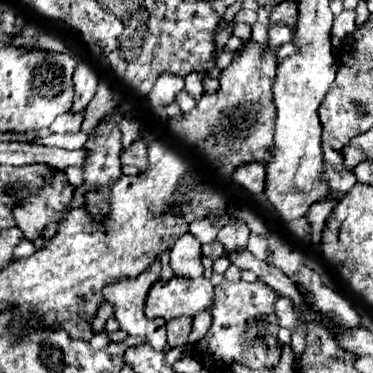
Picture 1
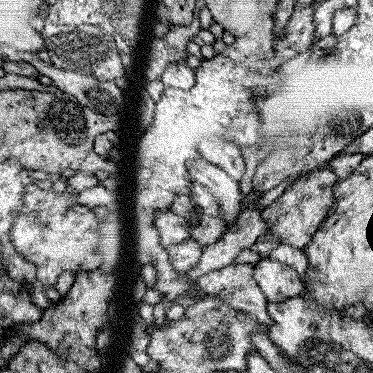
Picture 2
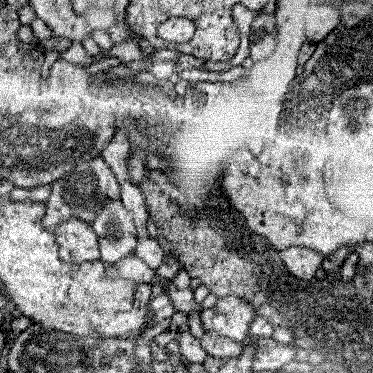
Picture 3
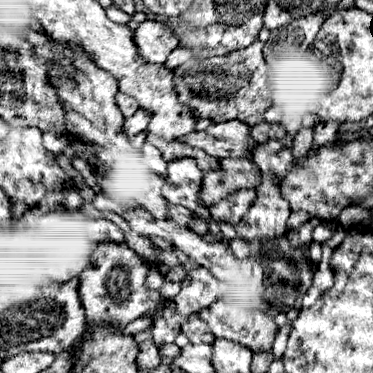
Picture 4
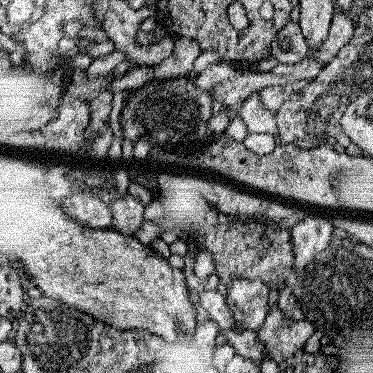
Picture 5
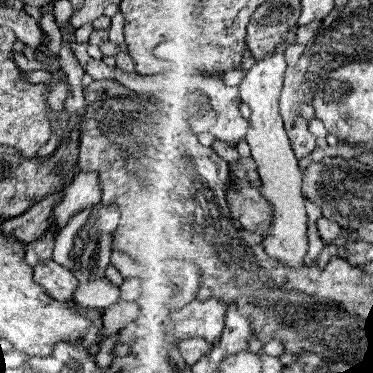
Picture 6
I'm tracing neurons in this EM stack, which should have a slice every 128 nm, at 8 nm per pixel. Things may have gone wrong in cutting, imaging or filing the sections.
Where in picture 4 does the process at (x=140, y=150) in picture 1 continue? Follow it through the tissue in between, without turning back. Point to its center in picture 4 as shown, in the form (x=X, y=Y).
(x=235, y=173)

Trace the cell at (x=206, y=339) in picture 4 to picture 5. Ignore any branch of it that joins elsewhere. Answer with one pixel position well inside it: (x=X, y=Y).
(x=247, y=344)

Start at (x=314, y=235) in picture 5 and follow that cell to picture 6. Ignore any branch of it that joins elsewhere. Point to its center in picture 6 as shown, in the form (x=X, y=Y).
(x=279, y=170)

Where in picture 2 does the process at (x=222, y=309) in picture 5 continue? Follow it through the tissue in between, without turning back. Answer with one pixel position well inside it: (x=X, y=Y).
(x=185, y=253)

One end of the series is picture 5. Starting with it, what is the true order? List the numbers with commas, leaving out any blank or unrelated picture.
5, 3, 6, 1, 2, 4

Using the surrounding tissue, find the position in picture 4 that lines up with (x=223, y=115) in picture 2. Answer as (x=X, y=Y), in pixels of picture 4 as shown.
(x=111, y=77)

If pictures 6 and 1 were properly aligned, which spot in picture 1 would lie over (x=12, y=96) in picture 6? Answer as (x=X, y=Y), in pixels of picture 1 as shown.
(x=354, y=68)

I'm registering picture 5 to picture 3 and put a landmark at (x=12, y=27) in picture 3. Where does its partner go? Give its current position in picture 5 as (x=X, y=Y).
(x=42, y=36)

